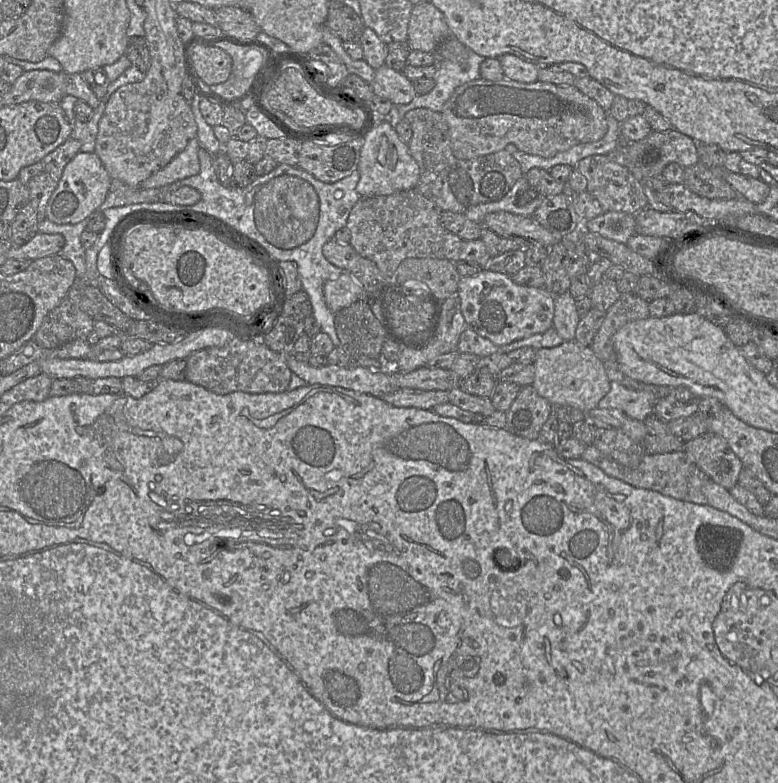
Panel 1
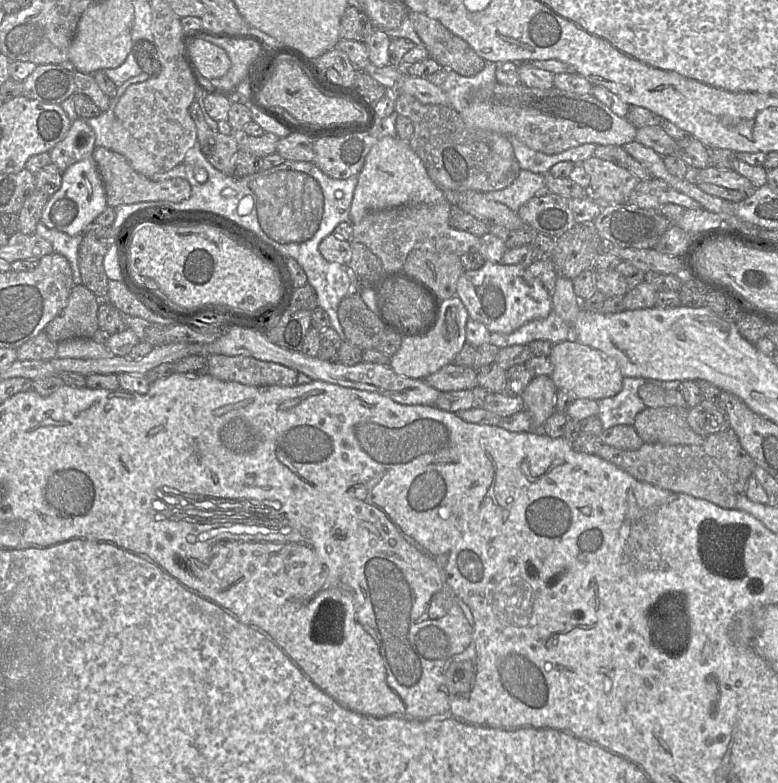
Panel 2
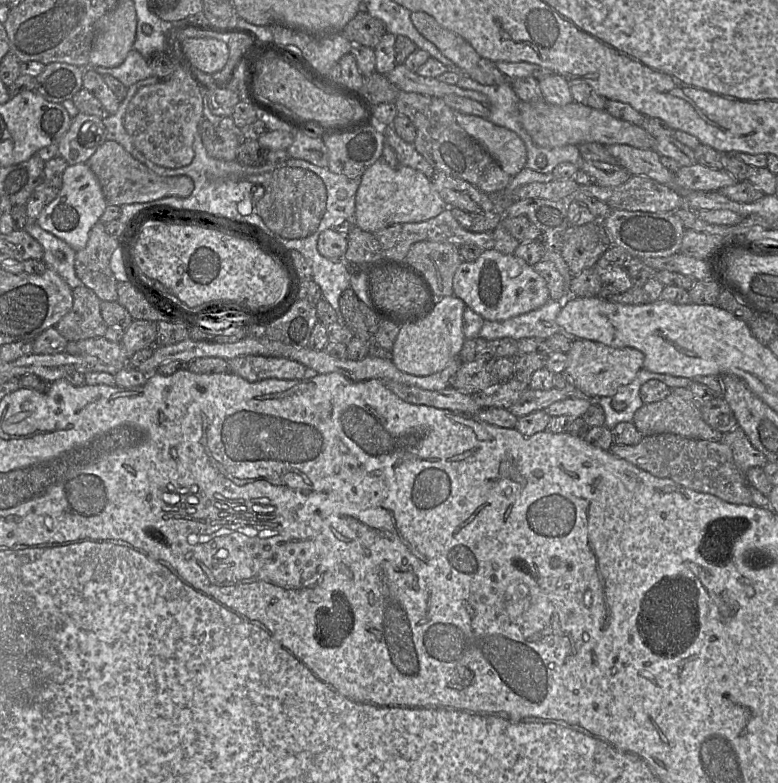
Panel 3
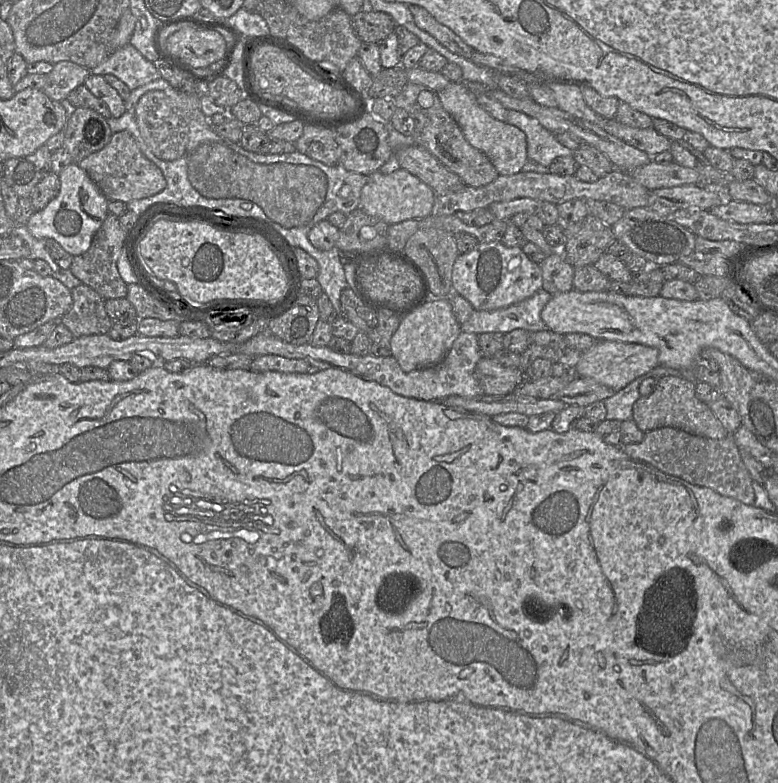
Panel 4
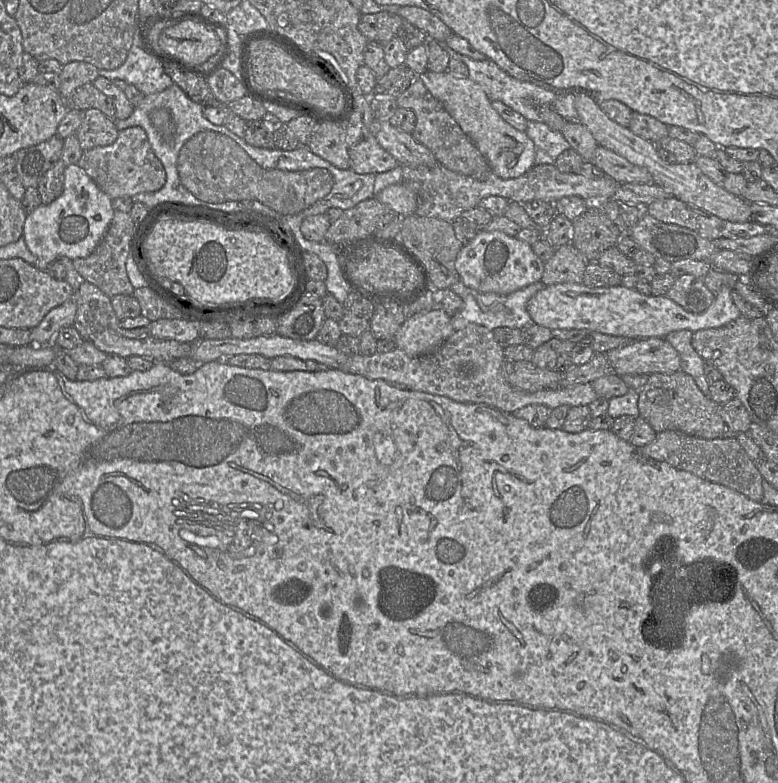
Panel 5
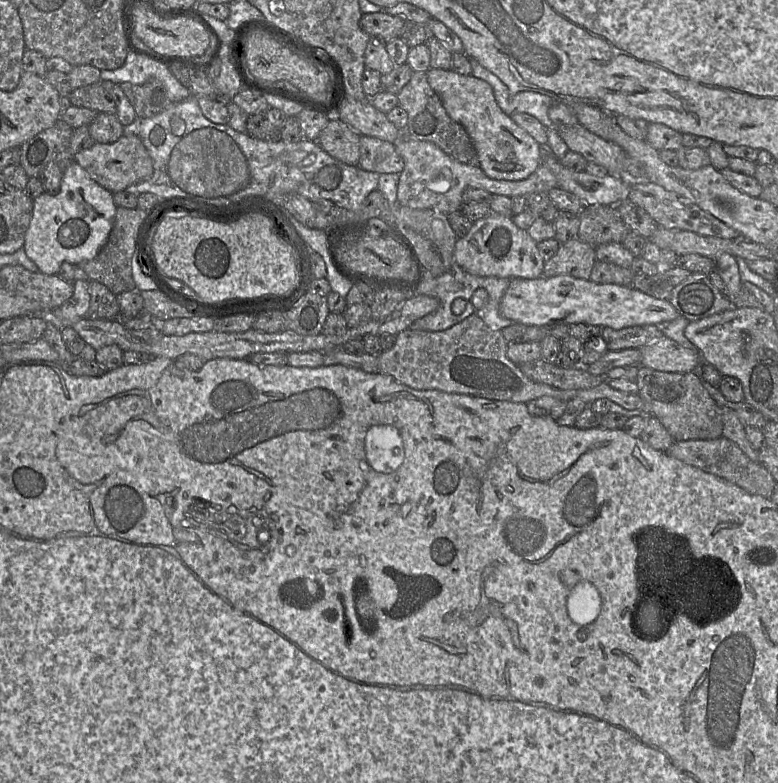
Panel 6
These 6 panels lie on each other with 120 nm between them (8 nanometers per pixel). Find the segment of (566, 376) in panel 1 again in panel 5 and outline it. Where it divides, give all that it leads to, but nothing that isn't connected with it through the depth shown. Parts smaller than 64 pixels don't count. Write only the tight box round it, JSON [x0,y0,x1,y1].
[605,338,680,375]

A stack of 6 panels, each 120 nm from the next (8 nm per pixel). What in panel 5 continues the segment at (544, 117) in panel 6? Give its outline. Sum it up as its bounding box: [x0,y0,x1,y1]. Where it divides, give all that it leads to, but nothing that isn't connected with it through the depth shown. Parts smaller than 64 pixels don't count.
[440,42,556,122]

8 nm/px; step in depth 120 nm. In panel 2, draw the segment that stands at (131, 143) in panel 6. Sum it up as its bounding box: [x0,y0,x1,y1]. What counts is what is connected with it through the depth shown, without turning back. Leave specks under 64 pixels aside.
[92,147,191,207]

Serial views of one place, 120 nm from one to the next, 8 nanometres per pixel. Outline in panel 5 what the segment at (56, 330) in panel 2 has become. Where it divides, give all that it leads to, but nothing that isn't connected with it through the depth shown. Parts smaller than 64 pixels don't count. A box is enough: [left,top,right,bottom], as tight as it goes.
[73,281,118,341]

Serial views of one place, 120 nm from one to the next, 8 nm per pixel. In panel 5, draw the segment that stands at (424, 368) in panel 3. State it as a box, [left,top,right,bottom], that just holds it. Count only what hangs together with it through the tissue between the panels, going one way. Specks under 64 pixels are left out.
[394,310,455,357]

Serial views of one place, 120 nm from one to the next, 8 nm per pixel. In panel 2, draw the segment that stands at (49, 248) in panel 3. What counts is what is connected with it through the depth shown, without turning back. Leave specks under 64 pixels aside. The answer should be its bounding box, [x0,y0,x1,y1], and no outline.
[35,222,83,285]

